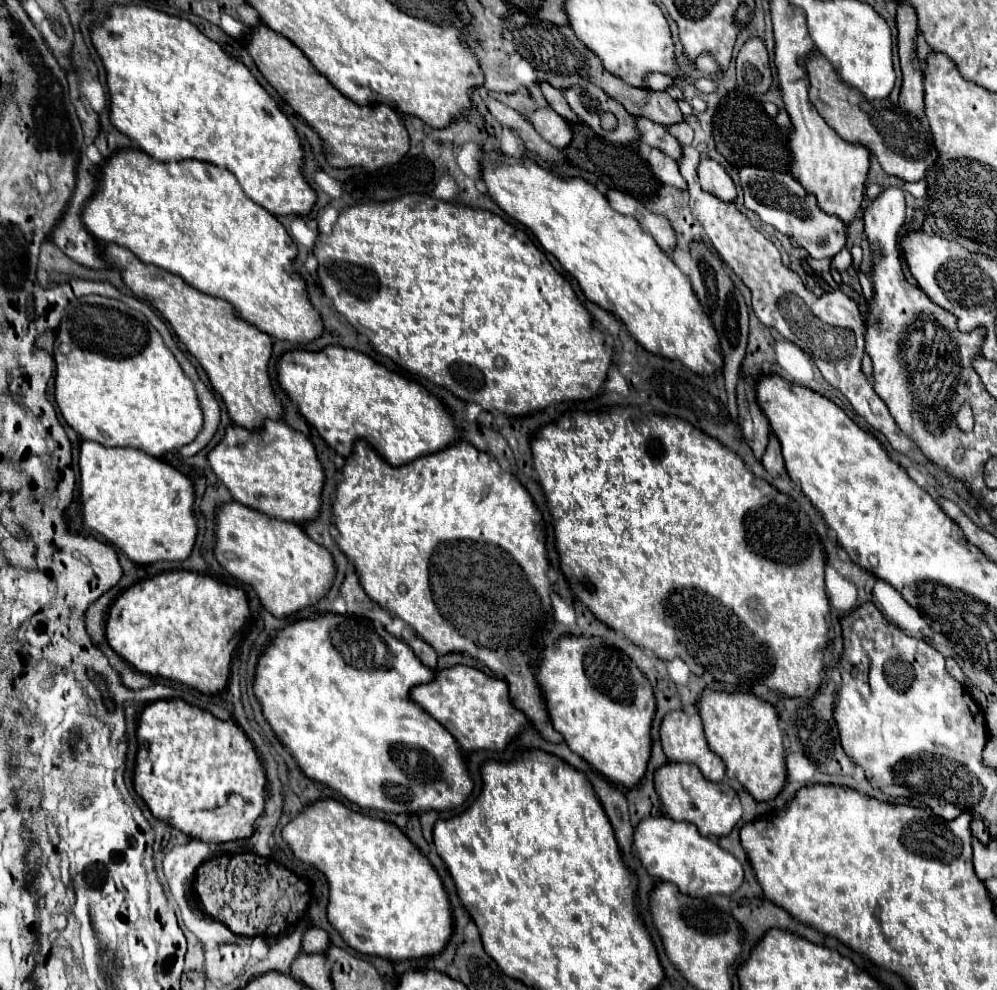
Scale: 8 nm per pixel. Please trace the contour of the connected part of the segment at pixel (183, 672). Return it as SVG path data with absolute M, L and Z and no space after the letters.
M163 571L135 583L111 605L107 615L107 641L137 671L153 677L163 675L211 695L223 691L227 685L231 657L241 641L241 633L249 617L249 601L245 599L243 589L229 587L211 575L195 571Z

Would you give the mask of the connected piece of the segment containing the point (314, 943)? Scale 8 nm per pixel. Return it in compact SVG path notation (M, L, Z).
M309 927L303 935L303 951L305 953L325 953L329 947L329 933L319 927Z

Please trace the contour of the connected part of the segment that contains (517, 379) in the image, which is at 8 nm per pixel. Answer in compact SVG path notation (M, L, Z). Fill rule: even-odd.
M403 195L393 201L361 203L355 207L347 207L345 211L339 213L339 219L333 225L333 231L329 235L321 233L317 237L313 253L319 261L317 275L321 279L323 293L333 301L335 309L347 319L349 325L353 325L359 333L369 337L369 341L377 353L393 359L403 369L423 375L429 381L433 381L435 385L449 389L453 395L457 395L463 401L479 403L487 411L499 411L505 415L527 415L531 411L545 409L551 403L587 401L587 399L597 397L603 391L607 373L613 365L613 347L605 345L605 333L595 327L589 311L575 297L571 283L549 263L545 253L539 247L535 247L533 241L523 231L513 229L499 215L493 215L483 209L473 209L473 207L467 207L461 203L441 201L441 199L435 199L429 195ZM425 323L435 323L433 355L431 355L431 347L429 347L429 351L425 351L425 349L423 351L407 351L407 347L405 347L407 333L411 331L411 337L413 337L413 331L415 331L415 337L425 337L425 331L431 331L431 329L425 329Z

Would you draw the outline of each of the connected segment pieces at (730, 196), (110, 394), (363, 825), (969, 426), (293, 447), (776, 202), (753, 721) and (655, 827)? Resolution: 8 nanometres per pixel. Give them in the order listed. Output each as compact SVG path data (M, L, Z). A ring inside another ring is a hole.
M709 157L701 159L697 173L701 179L701 187L717 195L721 201L733 201L737 197L737 189L731 175L717 161Z
M87 295L87 297L73 299L67 305L65 319L59 325L59 331L57 331L57 337L55 337L53 359L55 359L55 369L57 369L57 375L55 375L55 401L59 403L59 409L61 409L61 415L65 417L65 421L81 435L81 439L89 439L89 441L95 441L95 443L105 445L105 447L137 447L137 449L145 451L151 457L161 457L169 451L175 451L175 449L181 449L181 447L189 445L199 435L199 431L203 427L203 411L201 411L199 397L197 397L197 391L193 387L193 381L189 381L189 377L183 373L181 365L171 355L169 347L163 343L159 331L149 323L149 319L141 311L135 311L135 309L127 307L125 303L121 303L117 299L109 299L109 297L101 297L101 295ZM63 345L67 345L71 353L65 355L63 349L61 349Z
M321 799L307 805L283 827L283 839L289 843L295 857L325 873L329 881L327 917L353 949L391 961L433 957L445 949L453 933L453 913L447 891L435 867L399 827L357 813L335 799Z
M965 403L959 407L957 415L955 415L955 421L957 421L958 428L964 432L970 432L974 427L974 418L971 407Z
M269 419L259 431L233 425L225 431L223 441L209 451L207 459L235 501L269 517L295 521L297 525L319 517L325 469L311 439L289 425Z
M757 167L737 169L741 187L745 191L745 207L761 217L763 223L775 227L787 237L793 237L797 245L801 245L813 259L833 259L847 245L847 227L837 219L837 215L829 215L817 207L817 199L809 195L797 179L787 173L767 171Z
M705 691L699 701L705 737L713 753L727 765L727 777L737 779L757 801L771 801L785 787L785 745L777 711L749 693Z
M667 815L649 817L635 829L633 849L649 875L659 881L675 883L683 895L696 898L731 895L743 883L743 865L717 843L699 835L693 823L673 821Z

